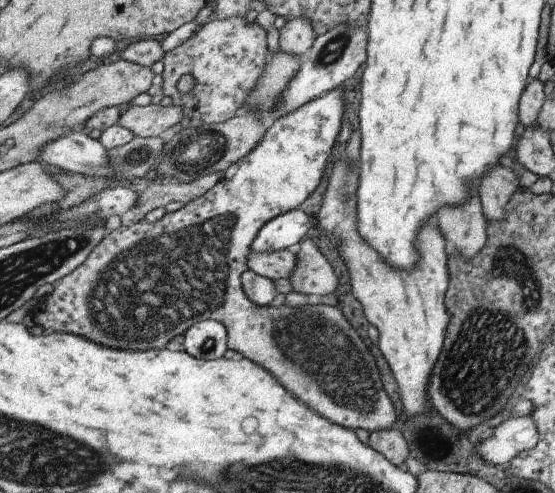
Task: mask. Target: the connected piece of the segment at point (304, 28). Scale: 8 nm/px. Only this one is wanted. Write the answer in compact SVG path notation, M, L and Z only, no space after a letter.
M303 17L285 21L282 27L278 29L280 51L297 58L311 46L314 38L311 24Z

